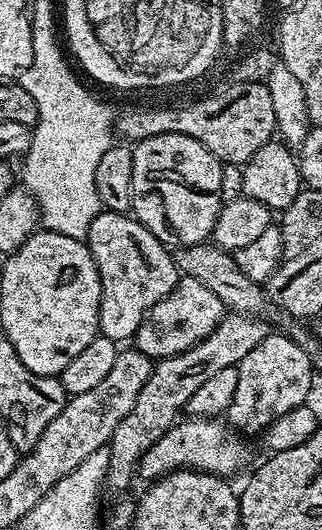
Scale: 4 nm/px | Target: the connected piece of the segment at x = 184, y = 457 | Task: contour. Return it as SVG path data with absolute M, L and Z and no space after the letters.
M188 417L184 420L176 421L171 429L165 432L165 436L161 436L161 440L157 440L157 444L153 444L153 448L149 448L149 452L145 452L139 461L137 471L138 477L144 478L144 483L150 484L156 478L162 478L165 474L172 474L174 470L203 470L207 474L217 474L220 476L232 476L247 462L247 446L244 435L234 431L227 425L226 421L216 420L213 418L196 418Z

